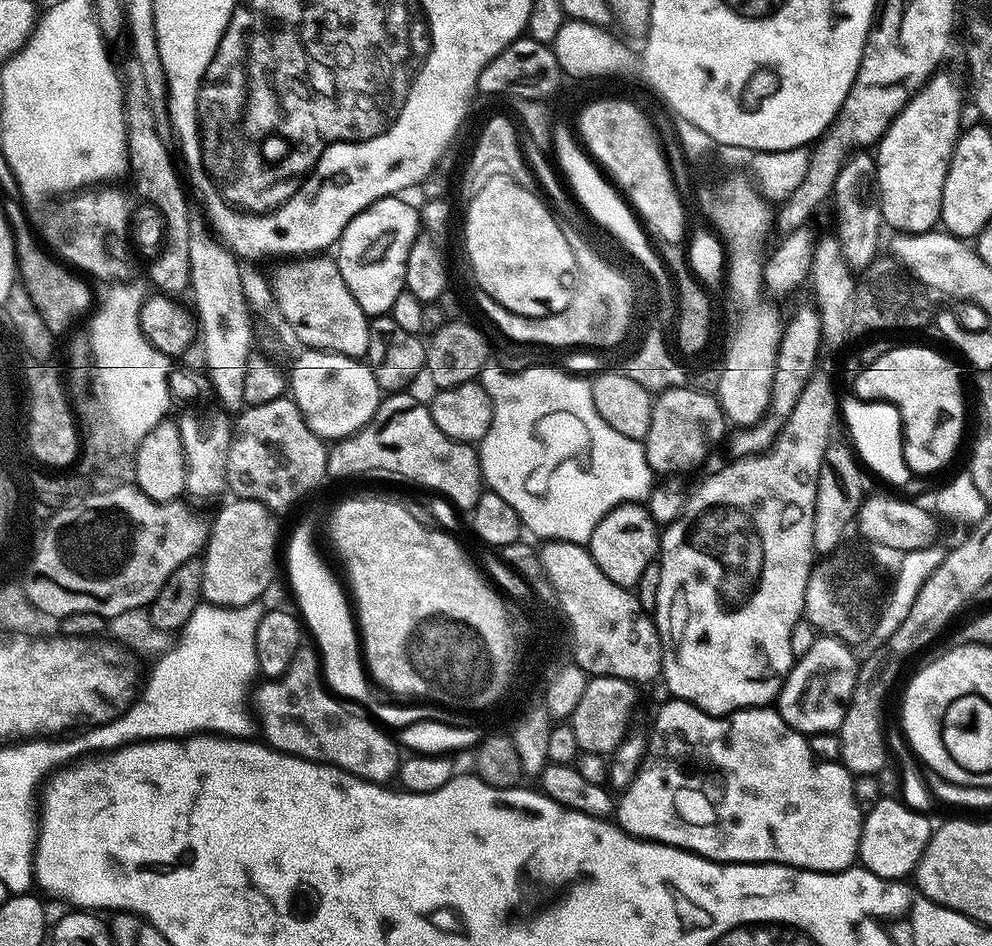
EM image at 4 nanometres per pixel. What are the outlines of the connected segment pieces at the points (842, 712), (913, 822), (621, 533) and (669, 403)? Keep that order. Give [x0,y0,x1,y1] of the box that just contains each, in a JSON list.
[[778,635,860,733],[859,798,934,882],[587,503,660,590],[643,386,726,476]]

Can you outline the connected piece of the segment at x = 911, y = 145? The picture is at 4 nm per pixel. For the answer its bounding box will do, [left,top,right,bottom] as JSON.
[874,75,962,234]

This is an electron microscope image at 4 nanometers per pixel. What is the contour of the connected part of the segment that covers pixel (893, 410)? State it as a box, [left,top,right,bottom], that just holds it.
[840,396,912,486]

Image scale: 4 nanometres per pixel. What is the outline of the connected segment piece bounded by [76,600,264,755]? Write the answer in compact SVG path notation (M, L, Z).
M201 601L184 624L182 638L173 648L155 659L150 676L144 687L127 709L116 720L108 724L89 727L77 733L78 746L83 755L101 751L112 751L133 744L137 740L179 739L195 734L219 734L236 739L255 739L259 735L259 723L252 709L250 690L258 678L256 636L258 622L264 609L259 601L242 607L218 607Z

